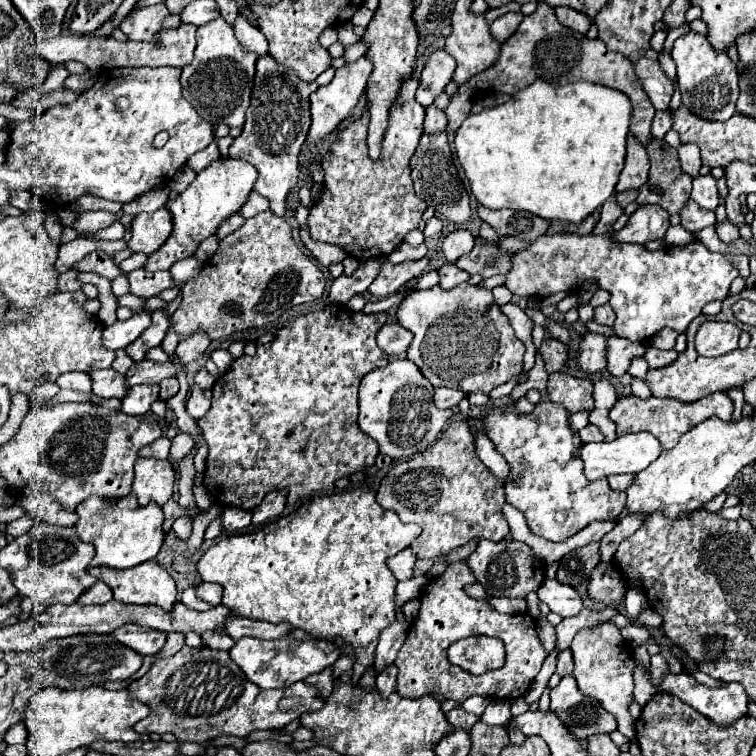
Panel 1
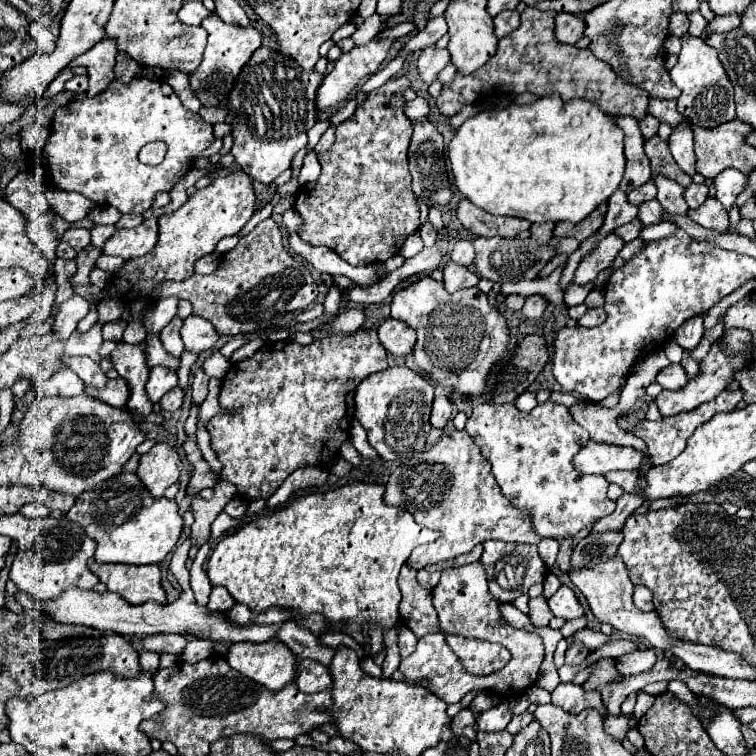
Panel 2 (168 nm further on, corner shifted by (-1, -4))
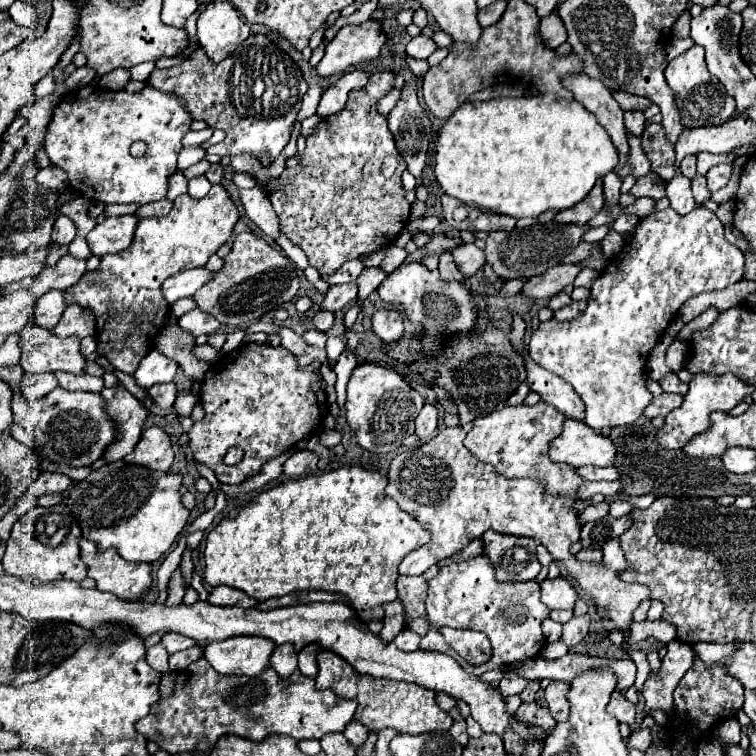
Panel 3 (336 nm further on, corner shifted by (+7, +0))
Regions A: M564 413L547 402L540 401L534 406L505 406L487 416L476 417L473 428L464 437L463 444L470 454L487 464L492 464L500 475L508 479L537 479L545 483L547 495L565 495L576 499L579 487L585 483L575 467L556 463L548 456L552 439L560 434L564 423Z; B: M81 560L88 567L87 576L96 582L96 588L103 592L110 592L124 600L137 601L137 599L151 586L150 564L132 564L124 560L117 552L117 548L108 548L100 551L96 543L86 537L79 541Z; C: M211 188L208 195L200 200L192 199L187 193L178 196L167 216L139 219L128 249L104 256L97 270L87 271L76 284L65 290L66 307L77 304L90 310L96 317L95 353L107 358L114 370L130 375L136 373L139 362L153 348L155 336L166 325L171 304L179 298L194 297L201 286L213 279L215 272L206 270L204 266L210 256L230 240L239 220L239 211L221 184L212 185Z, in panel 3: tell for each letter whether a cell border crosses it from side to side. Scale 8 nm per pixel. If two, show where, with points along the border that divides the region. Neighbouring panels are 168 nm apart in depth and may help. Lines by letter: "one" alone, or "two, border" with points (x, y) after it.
A: one
B: one
C: two, border (203, 267), (184, 269), (171, 275), (162, 284), (163, 297), (170, 305)

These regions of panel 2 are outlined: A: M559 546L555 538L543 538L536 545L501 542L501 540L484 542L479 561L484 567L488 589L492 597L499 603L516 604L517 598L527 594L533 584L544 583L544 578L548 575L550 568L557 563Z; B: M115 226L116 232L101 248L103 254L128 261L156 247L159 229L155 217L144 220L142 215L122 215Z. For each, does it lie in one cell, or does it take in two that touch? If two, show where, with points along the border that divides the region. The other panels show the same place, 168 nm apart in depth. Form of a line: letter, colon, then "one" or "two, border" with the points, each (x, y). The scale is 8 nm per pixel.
A: two, border (536, 545), (535, 548), (539, 557), (548, 571)
B: two, border (143, 220), (135, 226), (120, 228), (116, 231)

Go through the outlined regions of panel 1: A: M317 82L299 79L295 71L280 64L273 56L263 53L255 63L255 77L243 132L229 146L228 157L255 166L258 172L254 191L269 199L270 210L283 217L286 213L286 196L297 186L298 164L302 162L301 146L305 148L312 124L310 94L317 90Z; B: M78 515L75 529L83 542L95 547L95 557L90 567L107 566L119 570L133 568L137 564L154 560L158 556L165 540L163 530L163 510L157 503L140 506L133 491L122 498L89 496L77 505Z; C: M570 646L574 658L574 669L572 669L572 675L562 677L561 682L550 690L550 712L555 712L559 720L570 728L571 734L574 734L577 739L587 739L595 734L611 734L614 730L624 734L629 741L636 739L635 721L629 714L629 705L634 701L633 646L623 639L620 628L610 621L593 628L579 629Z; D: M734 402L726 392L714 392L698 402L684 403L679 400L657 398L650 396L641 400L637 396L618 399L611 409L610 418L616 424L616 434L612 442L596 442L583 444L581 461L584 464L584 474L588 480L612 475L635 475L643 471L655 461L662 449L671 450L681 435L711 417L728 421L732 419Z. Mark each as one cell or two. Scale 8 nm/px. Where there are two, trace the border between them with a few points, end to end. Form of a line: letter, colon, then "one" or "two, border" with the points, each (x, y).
A: one
B: one
C: two, border (572, 674), (578, 689), (584, 695), (589, 695), (596, 699), (615, 718), (617, 729)
D: two, border (618, 437), (626, 433), (646, 430), (661, 444), (662, 448)

